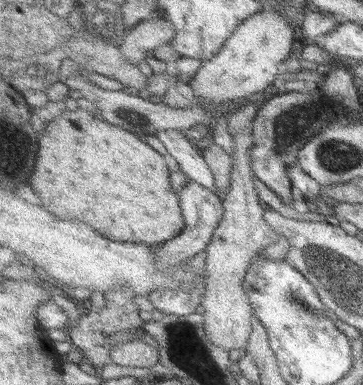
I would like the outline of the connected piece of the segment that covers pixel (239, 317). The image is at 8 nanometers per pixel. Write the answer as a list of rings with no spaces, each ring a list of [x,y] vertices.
[[[252,120],[235,135],[232,187],[227,191],[224,199],[226,213],[206,251],[208,282],[202,303],[205,307],[206,332],[217,347],[229,351],[245,350],[254,332],[256,309],[245,287],[248,271],[257,255],[260,255],[266,247],[277,243],[281,236],[265,221],[265,211],[268,210],[268,206],[263,203],[255,187],[257,185],[255,179],[258,175],[254,172],[254,131],[254,120]]]

